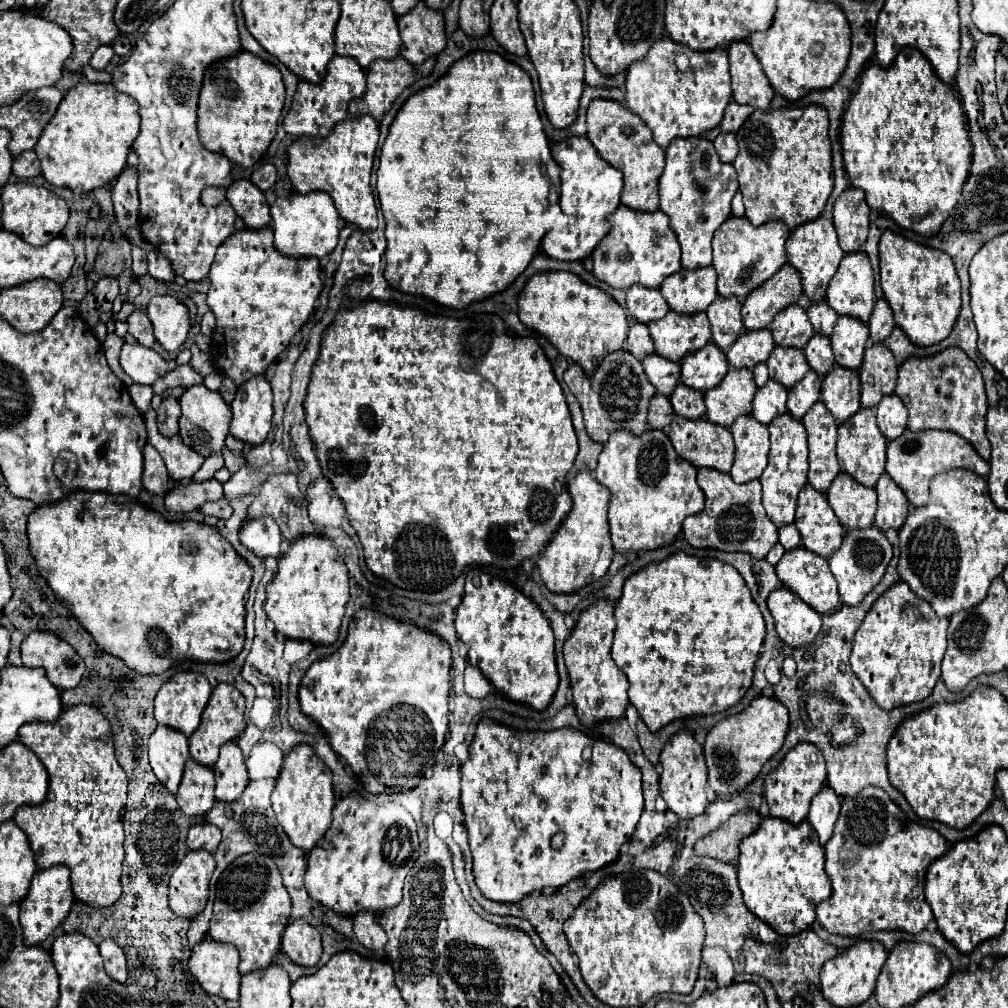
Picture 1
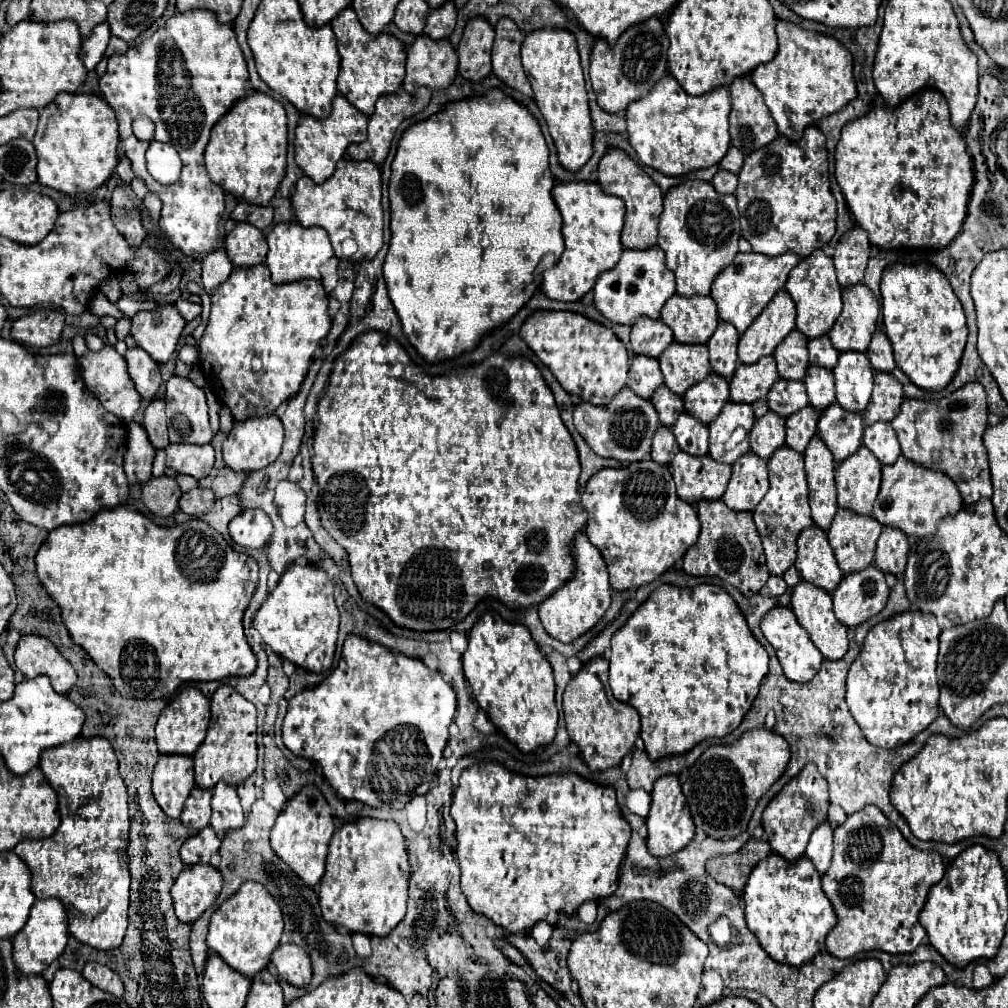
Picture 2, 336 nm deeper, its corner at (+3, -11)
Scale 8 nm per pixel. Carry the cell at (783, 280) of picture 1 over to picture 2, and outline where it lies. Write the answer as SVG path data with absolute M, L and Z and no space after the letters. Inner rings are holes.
M781 289L769 301L769 307L751 323L751 327L739 339L739 361L755 363L765 355L771 355L775 347L795 329L795 303L791 295Z

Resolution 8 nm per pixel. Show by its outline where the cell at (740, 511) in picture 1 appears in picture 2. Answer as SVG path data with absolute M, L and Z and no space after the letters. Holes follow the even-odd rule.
M703 499L697 503L697 515L701 521L701 535L683 557L683 569L687 575L711 575L735 585L745 597L751 597L767 583L769 569L761 545L759 531L749 511L733 511L723 499Z

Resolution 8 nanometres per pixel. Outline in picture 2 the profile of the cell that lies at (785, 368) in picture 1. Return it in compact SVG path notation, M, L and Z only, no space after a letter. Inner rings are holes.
M779 379L769 395L767 395L767 403L769 409L779 413L781 417L789 417L795 411L799 411L801 407L805 407L805 403L809 403L807 393L805 393L805 385L801 381L787 381L787 379Z

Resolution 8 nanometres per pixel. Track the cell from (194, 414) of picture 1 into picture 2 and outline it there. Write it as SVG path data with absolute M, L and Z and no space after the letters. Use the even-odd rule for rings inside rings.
M171 377L167 381L165 403L171 443L205 445L213 439L205 393L189 379Z

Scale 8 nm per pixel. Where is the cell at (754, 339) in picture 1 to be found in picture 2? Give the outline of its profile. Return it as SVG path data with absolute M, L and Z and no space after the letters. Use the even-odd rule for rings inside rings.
M771 355L761 357L753 365L739 363L729 383L731 399L737 403L753 403L757 399L765 399L775 379L779 379L779 373Z

